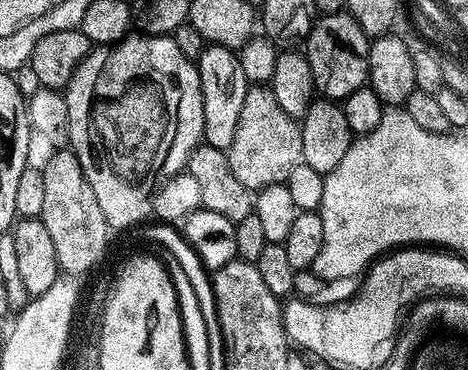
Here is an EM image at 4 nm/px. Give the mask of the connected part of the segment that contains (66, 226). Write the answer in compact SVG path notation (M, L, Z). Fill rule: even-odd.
M59 147L47 162L41 165L45 183L45 207L42 221L53 238L53 251L57 251L57 263L68 269L86 269L104 260L109 226L93 195L93 187L81 171L77 155L69 147Z

